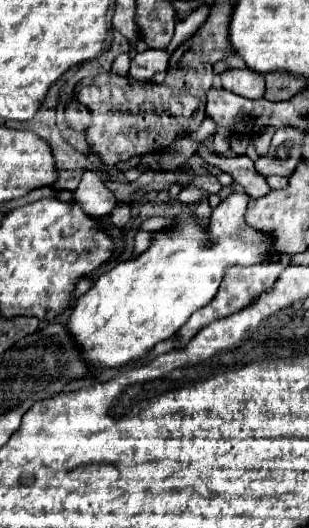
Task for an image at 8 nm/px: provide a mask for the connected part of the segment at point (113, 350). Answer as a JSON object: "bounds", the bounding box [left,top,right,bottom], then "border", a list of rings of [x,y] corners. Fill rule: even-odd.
{"bounds":[65,193,271,375],"border":[[[231,193],[223,203],[219,203],[213,209],[209,229],[201,229],[195,223],[193,211],[185,207],[183,213],[175,217],[175,225],[171,229],[153,235],[151,247],[145,253],[115,265],[111,271],[101,275],[85,295],[77,299],[65,327],[67,331],[71,331],[75,343],[83,347],[83,355],[87,363],[91,363],[91,367],[95,367],[99,375],[105,369],[117,369],[127,363],[143,359],[159,341],[165,341],[175,331],[179,331],[193,311],[207,305],[215,297],[219,283],[223,279],[223,269],[235,265],[243,265],[243,267],[257,265],[267,259],[271,251],[271,239],[269,235],[245,225],[247,201],[249,197],[245,193]]]}

